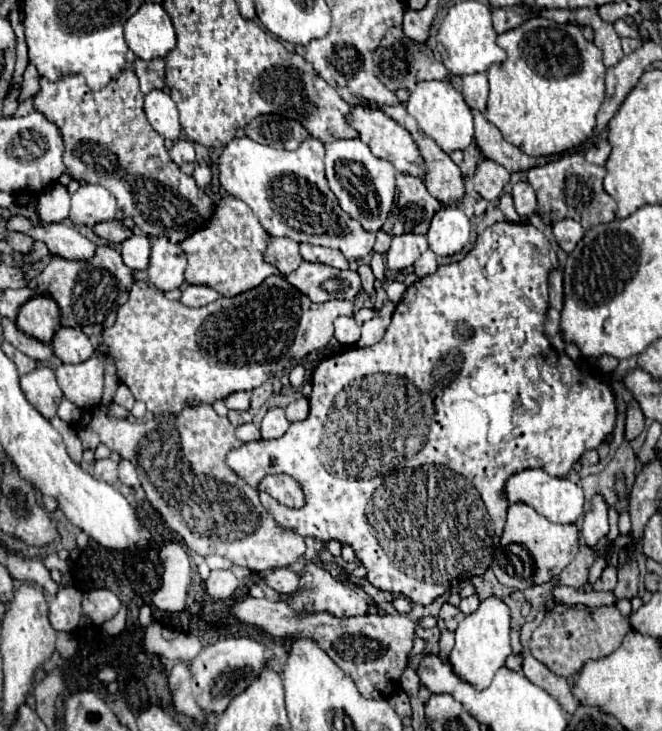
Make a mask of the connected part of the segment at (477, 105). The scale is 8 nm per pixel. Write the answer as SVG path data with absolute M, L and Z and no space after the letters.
M474 73L462 77L462 93L470 109L478 109L484 113L488 103L488 77L486 73Z

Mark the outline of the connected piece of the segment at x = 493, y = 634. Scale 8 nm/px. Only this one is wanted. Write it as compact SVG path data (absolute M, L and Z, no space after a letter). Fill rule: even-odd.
M490 597L490 599L484 599L472 615L468 615L462 623L458 623L456 645L448 661L454 673L462 681L468 681L476 691L480 691L490 685L492 677L504 665L510 651L512 651L510 647L510 609L498 597Z

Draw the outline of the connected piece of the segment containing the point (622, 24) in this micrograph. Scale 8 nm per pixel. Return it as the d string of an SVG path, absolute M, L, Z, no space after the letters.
M618 19L616 23L614 23L614 29L616 29L616 33L620 35L620 37L634 37L634 39L640 39L640 41L644 41L642 39L642 35L638 33L638 29L632 29L632 27L628 27L625 21L622 19Z

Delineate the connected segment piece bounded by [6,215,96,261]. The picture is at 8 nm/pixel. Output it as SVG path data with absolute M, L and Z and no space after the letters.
M12 215L10 219L6 219L6 229L20 231L24 235L30 235L34 241L46 243L52 255L58 255L64 259L84 261L84 259L90 259L96 249L96 245L84 235L80 235L76 227L64 225L64 223L44 225L44 223L34 223L24 215Z

